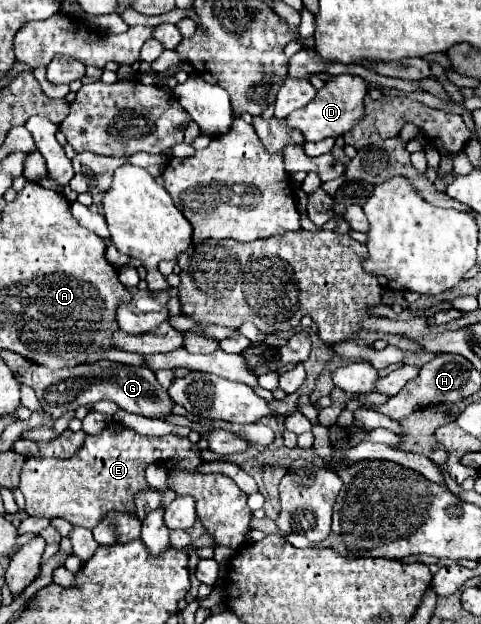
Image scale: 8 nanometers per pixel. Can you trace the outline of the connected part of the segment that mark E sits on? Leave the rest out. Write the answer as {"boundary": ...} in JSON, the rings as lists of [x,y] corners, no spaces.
{"boundary":[[[114,420],[108,422],[100,434],[86,436],[82,448],[66,460],[26,458],[24,472],[20,476],[20,492],[26,498],[26,514],[44,516],[48,520],[64,518],[74,526],[90,530],[100,524],[110,510],[136,514],[136,494],[152,490],[144,478],[144,470],[154,462],[162,462],[168,468],[168,488],[172,488],[178,496],[190,494],[196,500],[196,514],[218,546],[236,550],[244,544],[252,510],[246,504],[248,496],[234,484],[232,478],[224,474],[200,474],[196,468],[204,460],[192,450],[192,442],[188,438],[176,434],[160,438],[140,436],[132,428]]]}

